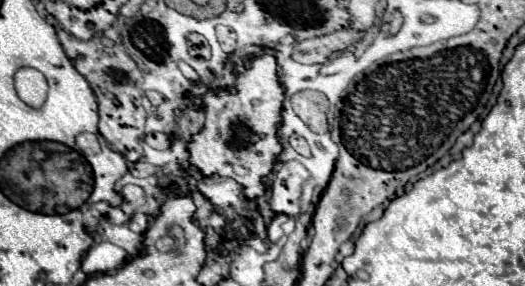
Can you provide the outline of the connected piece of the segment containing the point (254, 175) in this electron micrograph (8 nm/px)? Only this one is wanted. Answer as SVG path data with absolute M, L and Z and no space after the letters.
M265 53L265 57L257 57L253 61L253 67L247 69L243 65L235 67L237 71L237 93L231 95L227 89L221 89L217 93L209 91L203 97L205 105L205 127L201 133L193 135L189 143L189 153L191 153L191 165L195 165L203 175L213 175L219 173L223 177L235 179L239 185L245 187L245 197L247 199L259 199L265 193L265 185L261 181L263 175L271 173L273 163L277 161L277 153L281 153L279 137L277 137L277 117L281 117L281 83L277 81L277 63L273 57Z

